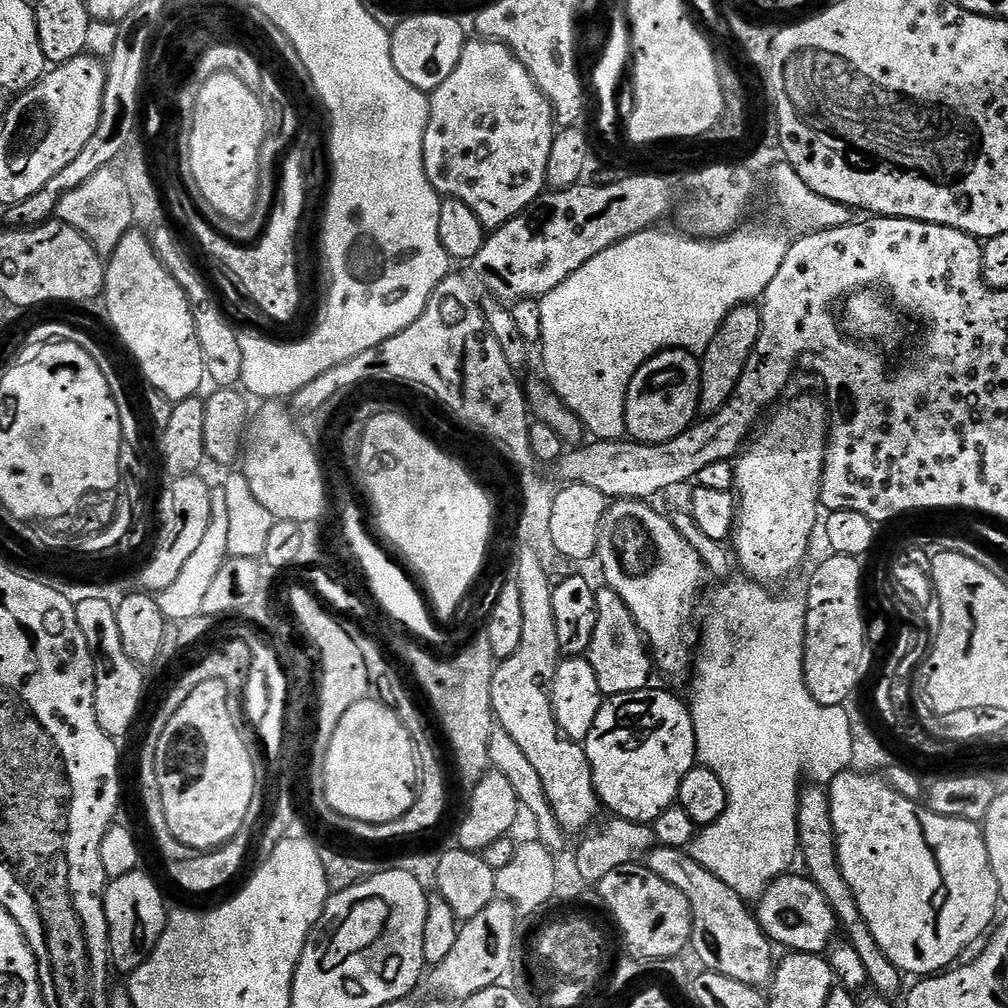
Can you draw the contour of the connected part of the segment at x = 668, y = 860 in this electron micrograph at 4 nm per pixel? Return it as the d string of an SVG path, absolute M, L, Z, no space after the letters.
M664 845L653 847L646 857L646 867L654 874L658 874L658 878L670 882L672 886L681 890L682 894L686 894L692 912L690 946L707 971L753 986L769 983L774 971L774 960L768 955L774 951L773 945L757 935L758 925L753 913L747 901L737 894L736 890L711 874L700 863L694 862L692 856L683 849Z

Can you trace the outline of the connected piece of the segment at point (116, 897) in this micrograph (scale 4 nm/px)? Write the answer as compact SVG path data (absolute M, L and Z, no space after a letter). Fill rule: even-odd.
M137 870L117 880L109 880L104 889L104 909L108 923L108 954L110 964L123 974L130 974L150 958L168 925L169 905L164 905L160 888L144 873Z

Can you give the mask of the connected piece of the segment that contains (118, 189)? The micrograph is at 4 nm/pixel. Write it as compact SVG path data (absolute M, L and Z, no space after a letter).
M113 167L98 171L78 188L65 193L61 198L57 219L78 229L95 246L102 258L111 257L118 244L135 223L133 218L133 198L129 194L128 181Z

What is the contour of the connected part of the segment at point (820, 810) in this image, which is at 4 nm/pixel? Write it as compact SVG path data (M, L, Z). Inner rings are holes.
M820 786L808 787L801 793L799 802L799 847L800 854L806 864L805 871L809 879L825 894L827 901L830 902L831 908L835 910L837 923L847 934L845 936L849 944L851 944L862 963L866 968L869 985L879 995L889 998L895 997L901 986L903 975L893 966L885 956L885 952L878 946L878 942L874 941L874 934L870 932L870 928L866 925L866 920L862 918L862 912L858 908L857 900L850 890L849 883L846 882L841 872L840 863L837 861L836 852L836 830L833 828L833 818L829 810L829 800L827 791Z

